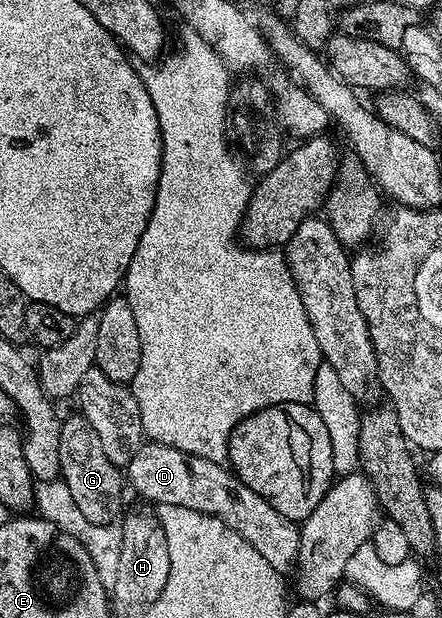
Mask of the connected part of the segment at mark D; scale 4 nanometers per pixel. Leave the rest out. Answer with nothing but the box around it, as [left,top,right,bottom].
[127,443,301,574]

